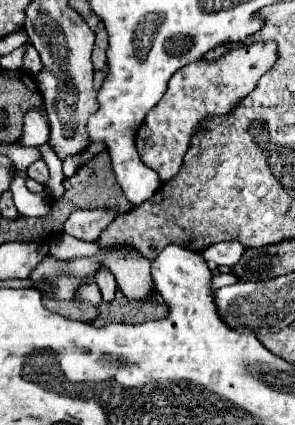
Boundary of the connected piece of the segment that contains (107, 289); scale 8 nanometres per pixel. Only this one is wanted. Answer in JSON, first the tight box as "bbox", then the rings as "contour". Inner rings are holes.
{"bbox":[93,268,115,302],"contour":[[[101,268],[93,280],[97,282],[103,300],[105,300],[105,302],[111,302],[111,300],[115,298],[115,280],[113,280],[113,276],[109,274],[109,270]]]}

